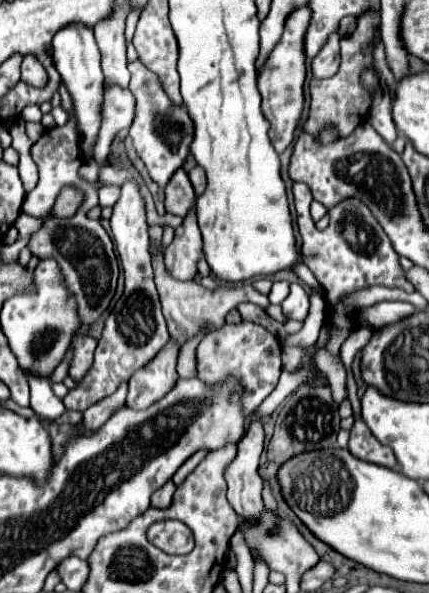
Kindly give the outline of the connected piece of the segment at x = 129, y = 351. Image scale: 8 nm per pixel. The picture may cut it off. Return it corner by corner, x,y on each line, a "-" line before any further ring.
127,180
125,184
121,184
121,196
113,206
111,232
113,232
113,240
117,244
123,274
125,274
125,292
121,300
115,304
109,318
105,320
105,330
95,350
93,368
77,384
77,388
69,390
69,394
63,398
63,404
67,410
83,412
89,406
111,396
119,388
119,384
127,382
133,376
133,372
137,372
141,366
147,366
165,348
165,342
169,342
167,324
161,314
161,302
153,282
145,198
141,196
139,184
135,180

